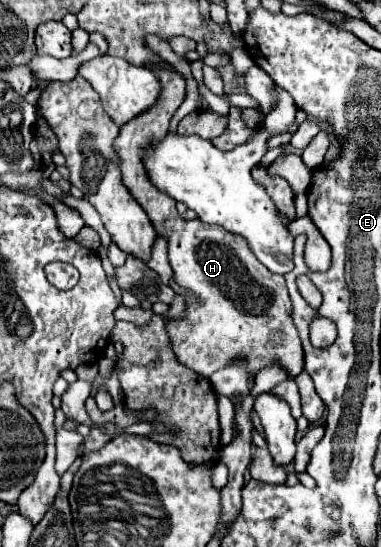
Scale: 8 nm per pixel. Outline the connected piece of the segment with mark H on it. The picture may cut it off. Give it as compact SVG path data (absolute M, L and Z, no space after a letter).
M166 69L152 71L162 83L160 99L152 109L134 117L120 129L114 147L122 159L124 185L150 215L158 235L168 239L168 257L176 283L192 293L192 299L186 299L184 317L164 321L172 349L180 363L204 377L244 359L250 363L250 375L254 377L276 363L288 373L288 379L296 379L304 371L304 351L298 329L290 319L290 297L284 277L258 263L242 237L224 231L224 227L202 223L200 219L186 221L178 217L176 201L164 191L158 191L158 187L150 183L146 167L142 167L142 147L154 143L154 139L160 139L168 131L170 117L184 101L186 91L186 81L178 73Z

